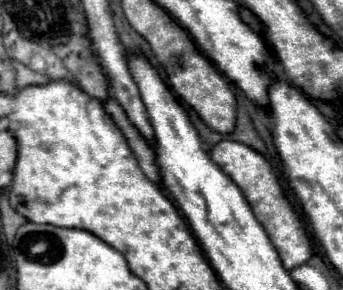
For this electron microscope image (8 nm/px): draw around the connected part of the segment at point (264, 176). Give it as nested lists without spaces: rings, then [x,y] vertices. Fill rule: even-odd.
[[[234,140],[218,142],[212,148],[210,156],[224,170],[224,174],[228,174],[236,182],[236,186],[242,190],[242,194],[250,202],[250,208],[252,208],[256,220],[264,226],[264,230],[268,232],[272,244],[276,246],[284,268],[292,270],[292,268],[308,262],[308,258],[312,256],[312,248],[310,248],[310,240],[306,236],[306,230],[304,230],[300,218],[294,214],[294,210],[292,210],[290,202],[286,200],[286,196],[282,194],[278,178],[272,172],[266,158],[262,154],[258,154],[256,150],[252,150],[250,146],[234,142]]]

